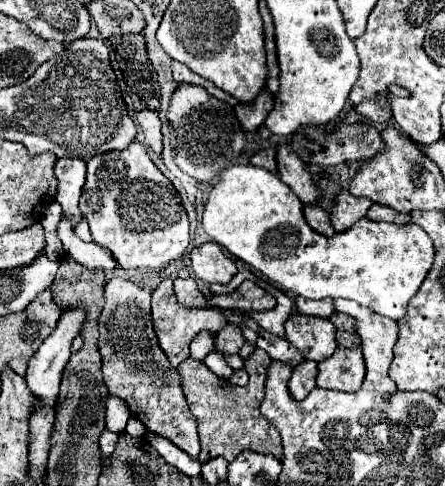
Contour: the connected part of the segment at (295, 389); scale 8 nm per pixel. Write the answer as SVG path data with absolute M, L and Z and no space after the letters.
M303 360L299 366L295 366L289 380L291 396L303 400L315 388L315 376L317 376L317 362Z

